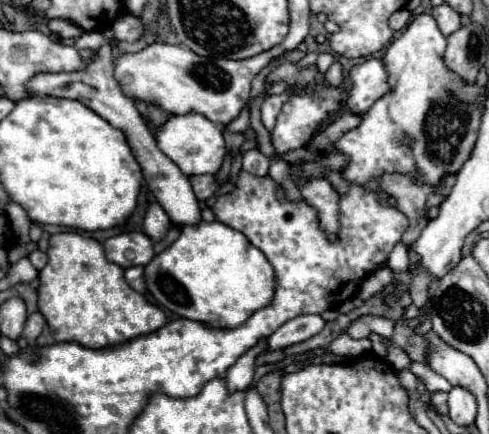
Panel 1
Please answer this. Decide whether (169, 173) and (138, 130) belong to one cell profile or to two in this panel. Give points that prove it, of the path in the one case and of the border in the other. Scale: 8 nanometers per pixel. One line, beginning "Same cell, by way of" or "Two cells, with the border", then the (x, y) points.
Same cell, by way of (154, 152)

